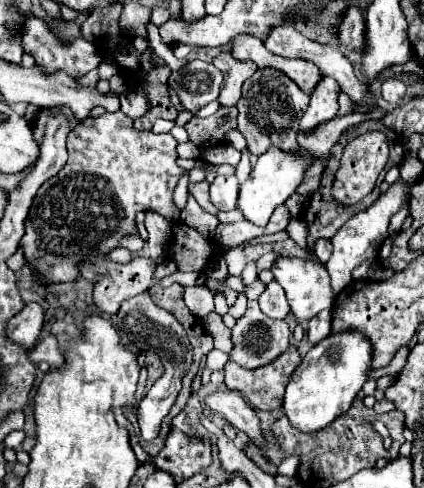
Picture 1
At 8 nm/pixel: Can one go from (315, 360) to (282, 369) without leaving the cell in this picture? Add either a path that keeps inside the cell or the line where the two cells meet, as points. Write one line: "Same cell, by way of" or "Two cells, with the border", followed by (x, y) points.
Two cells, with the border (283, 409), (284, 393), (288, 381), (290, 380), (291, 374), (293, 374), (293, 372), (299, 367), (299, 364), (301, 364), (302, 359)

